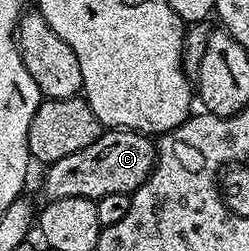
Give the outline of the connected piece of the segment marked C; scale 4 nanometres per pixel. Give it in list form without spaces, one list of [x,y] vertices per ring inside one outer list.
[[[106,129],[94,142],[63,160],[48,163],[45,174],[45,198],[92,198],[111,196],[114,192],[132,195],[151,176],[157,162],[154,139],[137,130]]]

